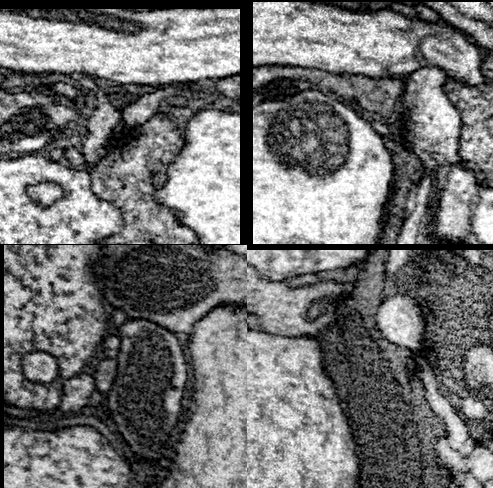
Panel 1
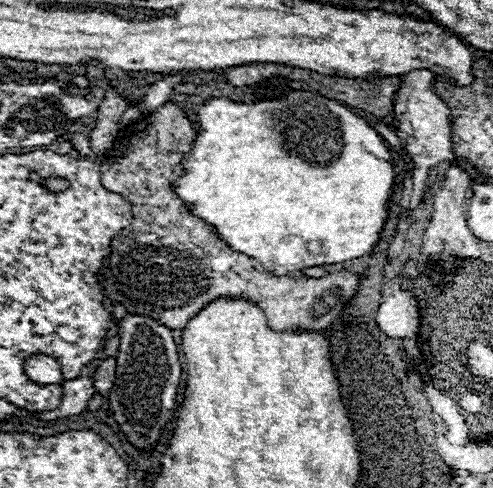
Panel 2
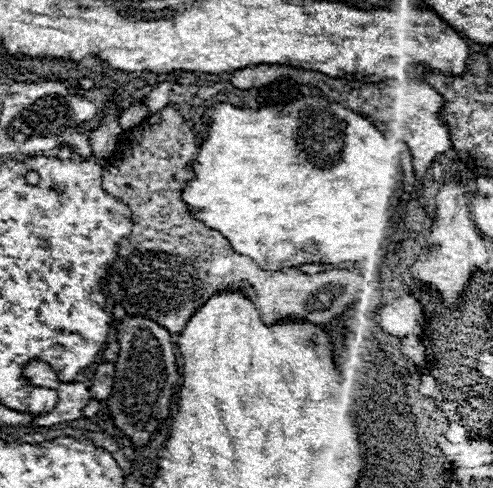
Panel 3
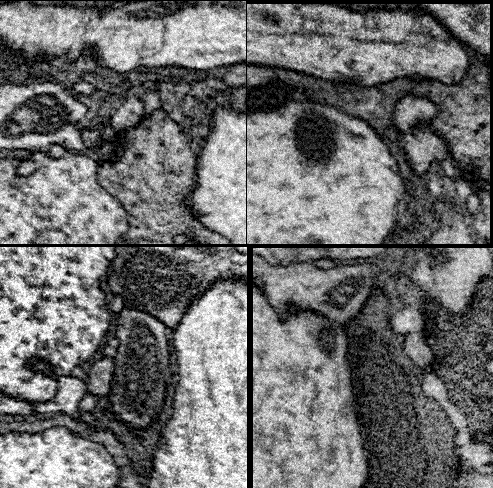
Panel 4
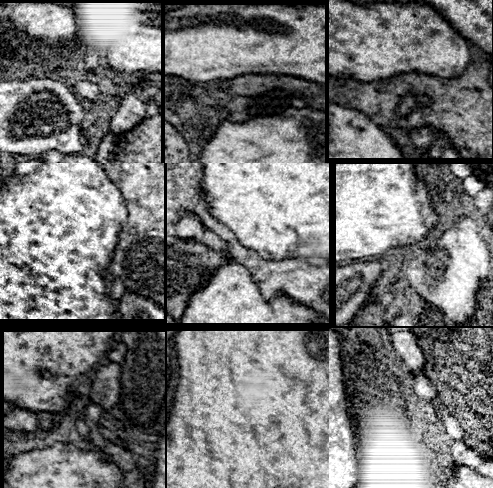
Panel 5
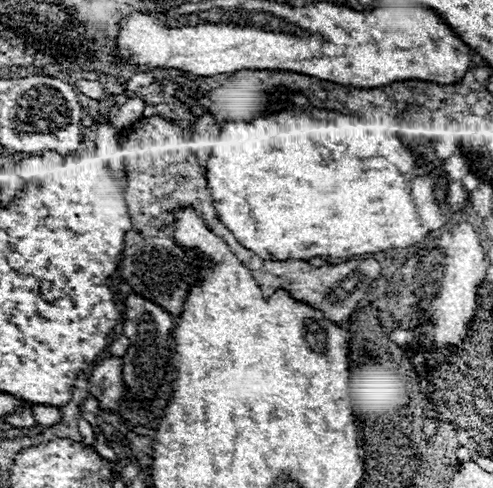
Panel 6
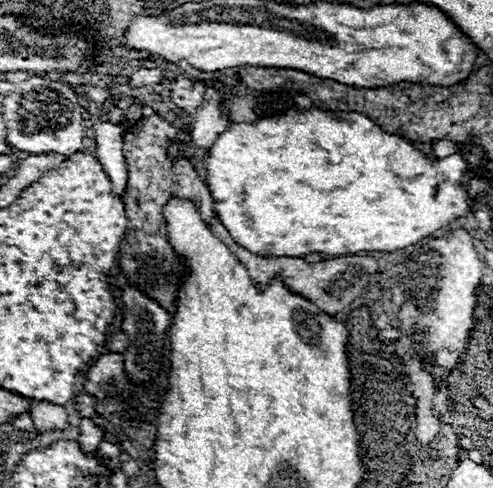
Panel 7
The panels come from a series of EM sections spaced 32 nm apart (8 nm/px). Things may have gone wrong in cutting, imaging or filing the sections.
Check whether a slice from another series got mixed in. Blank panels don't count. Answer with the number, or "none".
none

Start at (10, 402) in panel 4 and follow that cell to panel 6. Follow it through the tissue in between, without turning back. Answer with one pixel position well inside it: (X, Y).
(25, 419)

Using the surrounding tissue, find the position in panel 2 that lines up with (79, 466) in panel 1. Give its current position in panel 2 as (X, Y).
(79, 467)

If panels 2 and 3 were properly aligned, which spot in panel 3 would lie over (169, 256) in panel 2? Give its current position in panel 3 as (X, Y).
(169, 261)

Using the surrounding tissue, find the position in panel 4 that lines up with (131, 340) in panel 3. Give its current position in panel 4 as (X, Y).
(128, 337)

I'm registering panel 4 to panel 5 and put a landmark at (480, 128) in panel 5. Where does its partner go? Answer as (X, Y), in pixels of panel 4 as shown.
(479, 136)

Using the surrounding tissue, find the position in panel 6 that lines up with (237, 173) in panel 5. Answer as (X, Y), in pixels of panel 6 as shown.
(237, 176)

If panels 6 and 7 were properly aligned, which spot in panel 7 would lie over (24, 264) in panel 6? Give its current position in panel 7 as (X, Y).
(21, 257)

